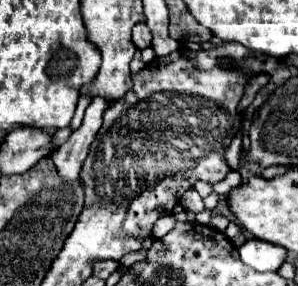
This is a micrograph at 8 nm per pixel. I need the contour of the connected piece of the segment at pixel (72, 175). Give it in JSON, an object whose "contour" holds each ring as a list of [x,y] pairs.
{"contour":[[[94,97],[84,113],[80,129],[74,131],[70,135],[70,139],[52,153],[52,161],[58,169],[60,179],[64,179],[64,183],[78,181],[80,167],[88,155],[88,147],[90,147],[92,139],[96,137],[96,133],[102,125],[102,113],[106,107],[108,107],[108,103],[102,97],[100,99]]]}

